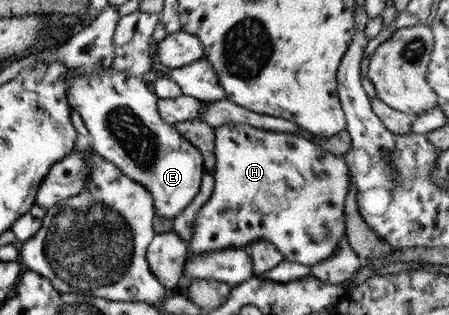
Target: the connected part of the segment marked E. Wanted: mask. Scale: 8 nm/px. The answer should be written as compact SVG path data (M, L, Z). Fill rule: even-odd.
M113 68L99 74L77 74L70 70L67 73L67 103L72 110L81 115L83 123L92 139L93 150L103 156L105 160L112 162L121 172L132 178L135 182L145 186L153 197L153 204L157 215L175 219L199 192L203 178L204 158L196 146L189 141L175 140L177 146L163 146L163 132L171 132L171 126L163 124L161 114L157 110L157 94L151 92L147 87L145 79L141 76L129 76L122 71L115 71Z

